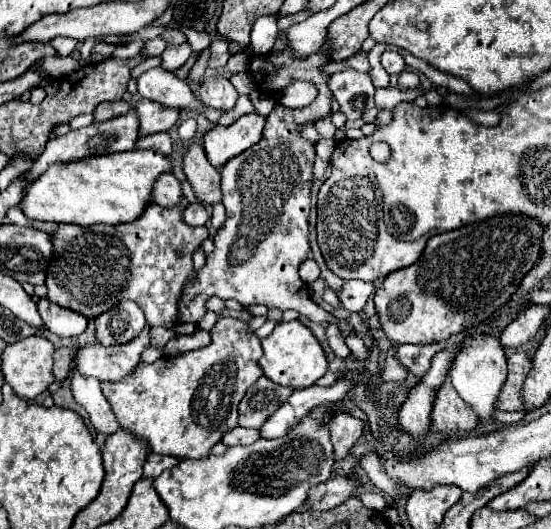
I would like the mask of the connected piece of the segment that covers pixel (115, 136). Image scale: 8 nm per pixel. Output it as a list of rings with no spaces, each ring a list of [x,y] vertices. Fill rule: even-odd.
[[[131,109],[127,115],[121,115],[117,119],[111,119],[111,121],[105,121],[105,123],[91,123],[89,127],[77,129],[77,131],[69,131],[63,137],[51,139],[47,143],[43,155],[21,177],[23,177],[25,185],[29,185],[55,163],[69,163],[69,161],[79,161],[79,159],[85,159],[85,157],[97,157],[97,155],[107,155],[107,153],[117,153],[117,151],[129,151],[129,149],[135,147],[137,137],[139,137],[137,135],[137,115]]]

